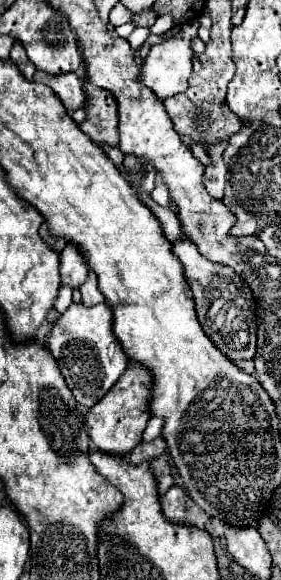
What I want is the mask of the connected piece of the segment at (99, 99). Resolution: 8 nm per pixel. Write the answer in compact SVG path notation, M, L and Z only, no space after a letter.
M81 65L75 71L85 89L85 113L87 119L79 125L85 135L89 135L95 143L109 143L109 145L119 145L119 131L117 131L117 101L111 91L101 89L97 85L91 85L87 81L85 67Z

